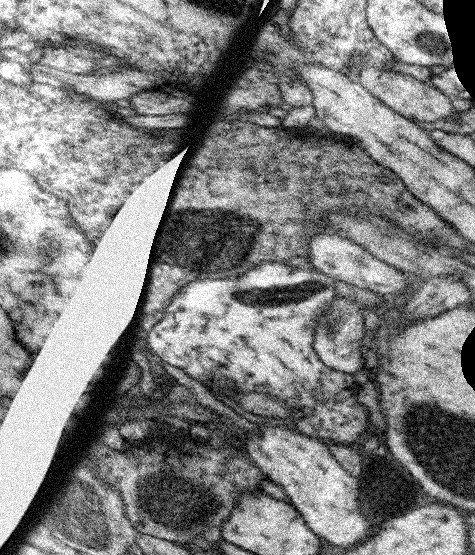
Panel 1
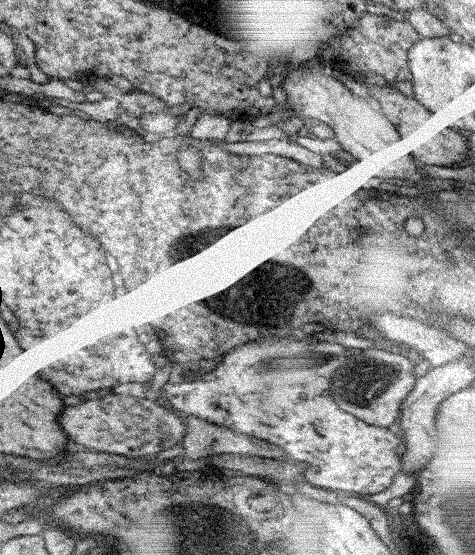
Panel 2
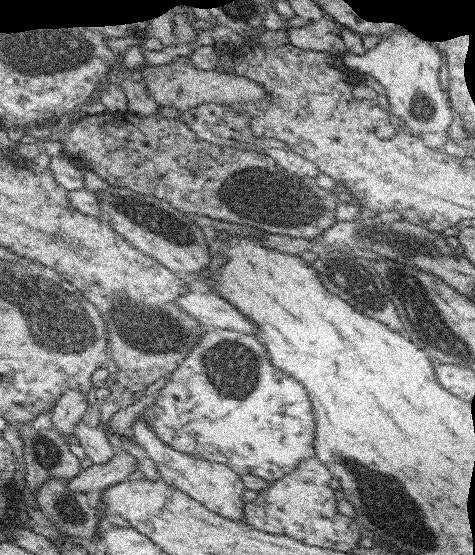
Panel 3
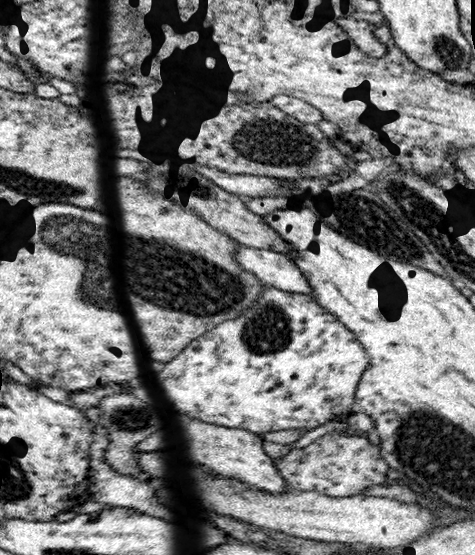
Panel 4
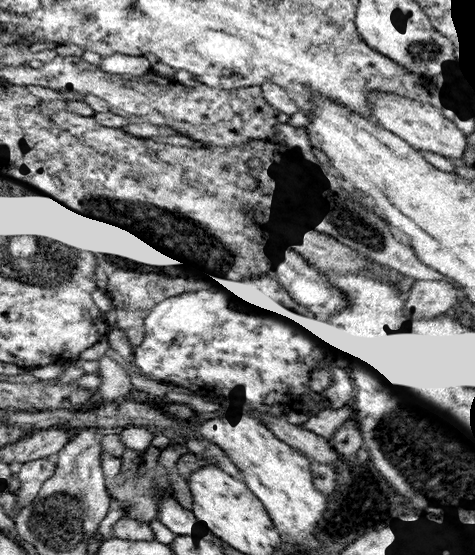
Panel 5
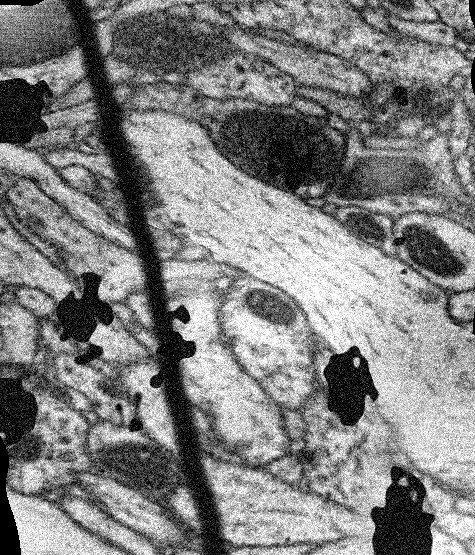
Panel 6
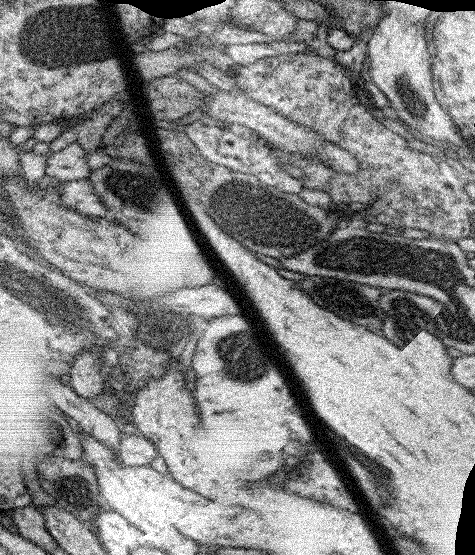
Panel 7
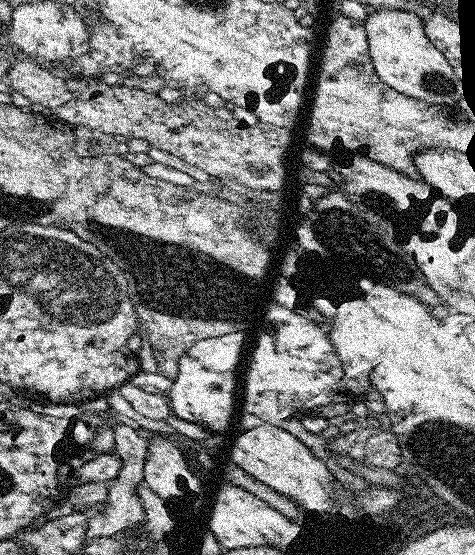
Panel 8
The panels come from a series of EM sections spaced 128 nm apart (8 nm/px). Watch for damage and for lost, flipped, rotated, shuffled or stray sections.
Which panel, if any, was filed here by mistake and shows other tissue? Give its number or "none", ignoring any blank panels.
none

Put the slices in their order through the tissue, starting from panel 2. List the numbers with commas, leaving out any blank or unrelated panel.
2, 1, 5, 8, 4, 3, 7, 6

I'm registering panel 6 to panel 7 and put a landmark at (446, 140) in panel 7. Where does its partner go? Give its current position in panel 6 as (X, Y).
(434, 39)

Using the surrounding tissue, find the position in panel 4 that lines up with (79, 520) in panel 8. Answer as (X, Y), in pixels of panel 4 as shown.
(106, 512)

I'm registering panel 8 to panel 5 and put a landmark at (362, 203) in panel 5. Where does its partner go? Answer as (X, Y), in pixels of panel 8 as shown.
(384, 239)

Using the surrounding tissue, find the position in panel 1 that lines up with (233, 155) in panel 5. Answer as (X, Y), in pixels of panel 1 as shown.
(240, 144)

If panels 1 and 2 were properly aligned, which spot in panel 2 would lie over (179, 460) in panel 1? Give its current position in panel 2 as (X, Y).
(202, 497)

